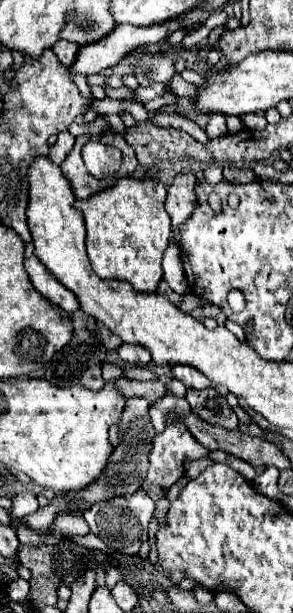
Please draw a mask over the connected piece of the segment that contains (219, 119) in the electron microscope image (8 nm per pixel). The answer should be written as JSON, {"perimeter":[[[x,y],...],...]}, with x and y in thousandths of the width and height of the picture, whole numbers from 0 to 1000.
{"perimeter":[[[727,184],[700,214],[706,214],[713,223],[751,223],[775,217],[771,188],[761,188],[761,184]]]}

